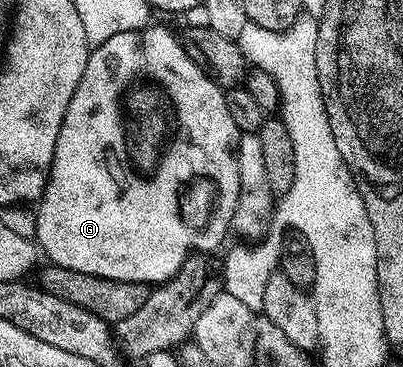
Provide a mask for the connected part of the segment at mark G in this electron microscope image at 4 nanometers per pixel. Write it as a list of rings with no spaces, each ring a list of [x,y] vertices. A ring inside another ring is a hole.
[[[149,25],[140,31],[127,31],[118,33],[110,37],[110,41],[95,44],[89,50],[86,69],[82,69],[82,81],[78,81],[78,89],[74,89],[74,97],[70,97],[70,105],[66,109],[66,117],[62,117],[62,129],[58,133],[58,141],[54,145],[54,157],[52,158],[52,168],[46,173],[48,183],[44,186],[44,194],[38,200],[36,212],[36,242],[43,254],[48,255],[53,264],[66,269],[74,269],[78,273],[90,273],[103,279],[116,279],[119,283],[147,283],[149,285],[159,285],[165,283],[167,279],[178,273],[178,269],[193,254],[194,249],[204,249],[200,247],[216,247],[232,231],[232,218],[234,209],[238,205],[238,161],[236,160],[236,147],[240,144],[242,132],[238,125],[234,125],[234,120],[230,118],[230,109],[226,109],[226,97],[224,91],[205,73],[196,62],[186,53],[183,42],[172,31],[167,31],[164,27]]]

